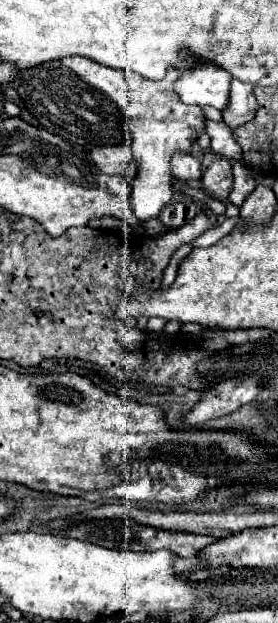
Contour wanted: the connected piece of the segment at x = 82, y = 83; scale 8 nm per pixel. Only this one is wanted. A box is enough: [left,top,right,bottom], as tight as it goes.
[17,56,205,222]

